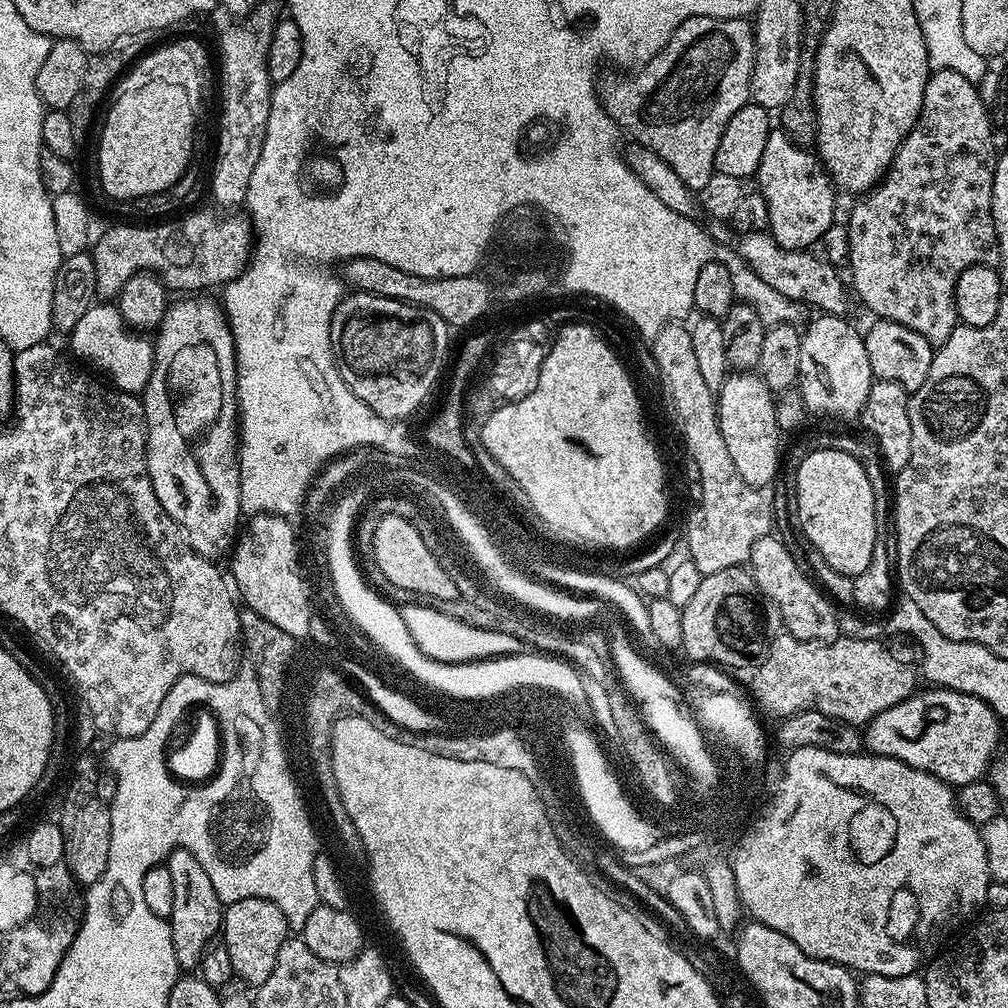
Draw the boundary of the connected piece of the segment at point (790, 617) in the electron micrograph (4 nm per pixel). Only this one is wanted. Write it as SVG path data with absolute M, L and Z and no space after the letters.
M769 534L758 538L748 555L747 567L765 601L778 610L781 625L794 638L817 640L829 644L840 639L842 629L836 617L837 605L822 591L815 579L792 557L792 552L776 537Z

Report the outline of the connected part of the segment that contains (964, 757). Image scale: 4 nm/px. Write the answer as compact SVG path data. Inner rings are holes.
M928 686L912 693L910 698L898 702L898 706L890 706L890 710L882 710L873 720L869 720L862 732L862 740L867 751L873 756L889 756L895 760L906 762L906 766L929 772L943 784L959 786L975 780L985 779L992 757L1001 747L1001 717L982 698L974 698L970 694L962 694L958 690Z

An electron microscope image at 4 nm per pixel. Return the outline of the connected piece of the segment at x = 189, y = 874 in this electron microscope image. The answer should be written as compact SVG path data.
M176 848L166 861L170 870L170 878L174 882L174 910L170 917L172 923L172 940L170 947L176 963L181 969L192 970L204 957L204 951L221 935L224 922L225 905L218 898L218 890L214 890L214 882L210 882L210 874L202 870L202 862L190 854L190 850Z

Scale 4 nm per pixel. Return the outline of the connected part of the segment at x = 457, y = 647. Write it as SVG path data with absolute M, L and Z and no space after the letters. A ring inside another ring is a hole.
M405 604L399 609L410 637L417 643L418 650L438 662L470 663L476 660L494 659L497 656L516 656L525 651L523 641L512 634L499 633L498 630L466 626L466 622L458 622L458 618L450 618L450 614L423 604Z

